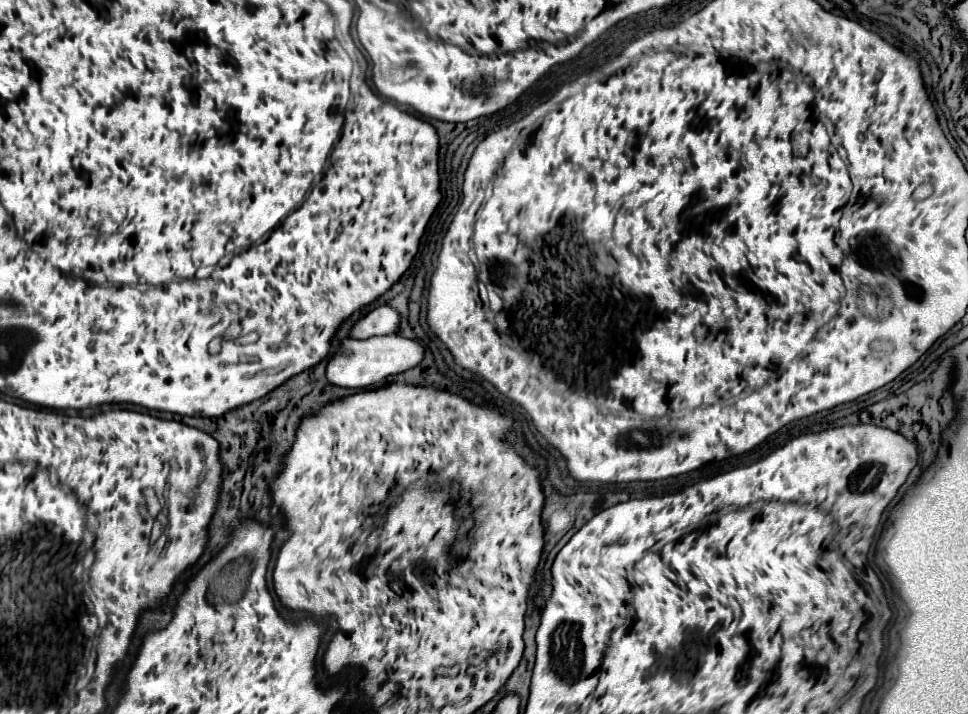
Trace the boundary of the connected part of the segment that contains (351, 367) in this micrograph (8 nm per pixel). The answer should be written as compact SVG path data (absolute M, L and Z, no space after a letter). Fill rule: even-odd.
M376 336L366 340L346 338L340 350L332 356L326 366L326 376L332 384L342 388L368 388L372 384L382 384L390 376L402 374L424 360L424 348L416 340L408 340L404 336Z

